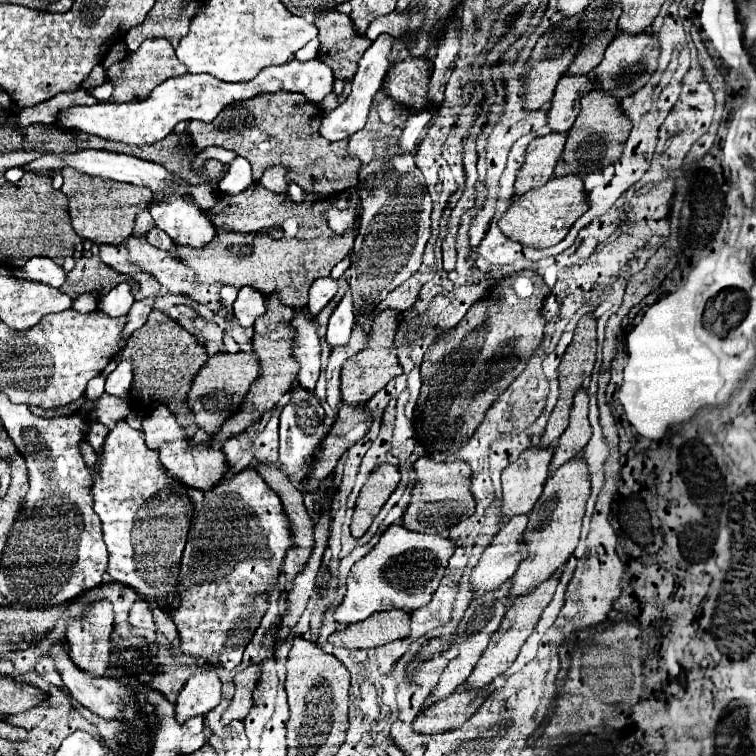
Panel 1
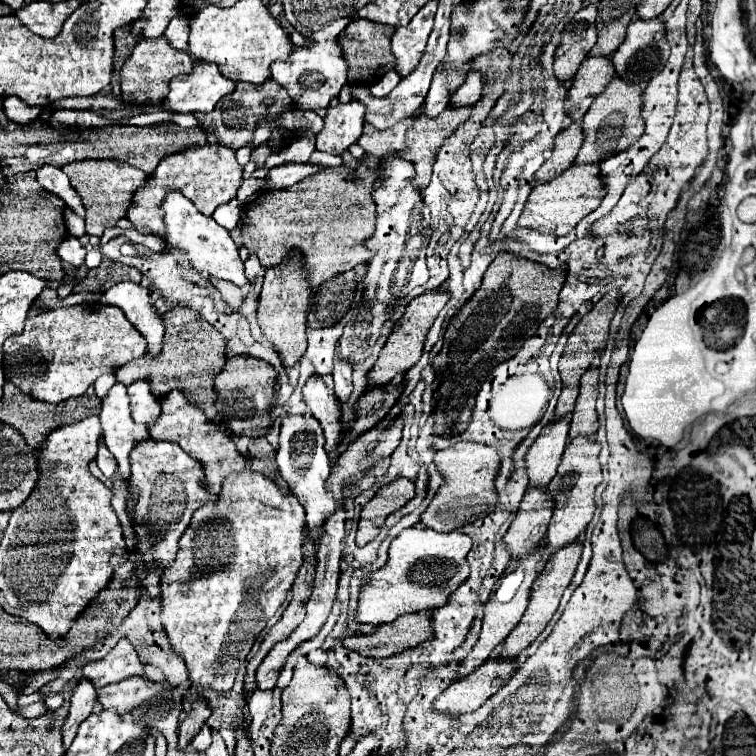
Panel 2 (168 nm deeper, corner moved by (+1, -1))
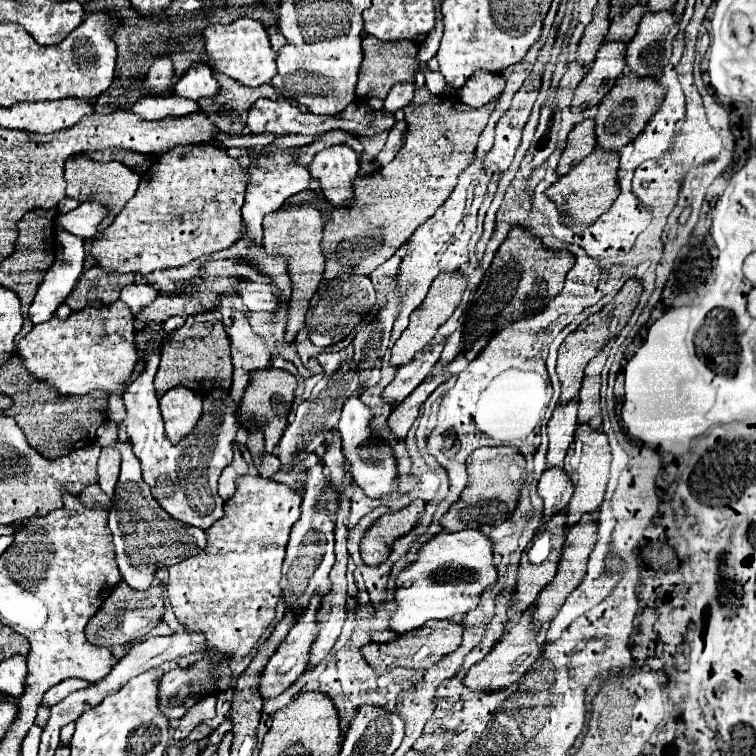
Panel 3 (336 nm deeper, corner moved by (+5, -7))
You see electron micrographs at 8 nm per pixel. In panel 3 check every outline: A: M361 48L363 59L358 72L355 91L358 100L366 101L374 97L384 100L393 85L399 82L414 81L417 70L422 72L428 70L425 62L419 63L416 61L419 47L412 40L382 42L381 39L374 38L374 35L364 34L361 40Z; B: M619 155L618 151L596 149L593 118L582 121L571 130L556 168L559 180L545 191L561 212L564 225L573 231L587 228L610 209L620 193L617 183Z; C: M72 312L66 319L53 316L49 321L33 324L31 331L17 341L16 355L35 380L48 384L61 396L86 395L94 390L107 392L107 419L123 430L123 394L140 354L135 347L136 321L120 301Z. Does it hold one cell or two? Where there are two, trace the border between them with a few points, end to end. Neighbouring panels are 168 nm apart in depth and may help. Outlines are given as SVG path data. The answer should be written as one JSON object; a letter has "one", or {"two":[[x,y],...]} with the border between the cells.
{"A":"one","B":{"two":[[595,147],[575,166],[560,176]]},"C":"one"}

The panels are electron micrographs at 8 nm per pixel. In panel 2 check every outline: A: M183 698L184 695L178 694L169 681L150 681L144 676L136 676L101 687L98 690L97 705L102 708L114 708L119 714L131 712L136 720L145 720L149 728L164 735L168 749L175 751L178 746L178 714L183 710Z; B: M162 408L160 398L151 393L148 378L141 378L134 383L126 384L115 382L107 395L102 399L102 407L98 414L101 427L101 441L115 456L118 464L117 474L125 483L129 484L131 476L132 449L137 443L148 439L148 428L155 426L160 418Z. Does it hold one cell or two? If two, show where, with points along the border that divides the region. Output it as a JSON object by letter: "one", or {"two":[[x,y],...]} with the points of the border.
{"A":"one","B":{"two":[[127,386],[126,393],[128,395],[131,417],[138,423],[143,423],[148,427]]}}

